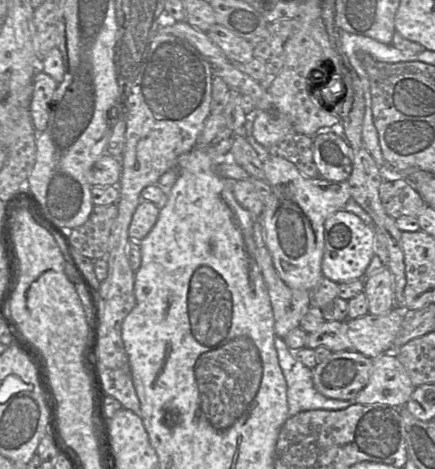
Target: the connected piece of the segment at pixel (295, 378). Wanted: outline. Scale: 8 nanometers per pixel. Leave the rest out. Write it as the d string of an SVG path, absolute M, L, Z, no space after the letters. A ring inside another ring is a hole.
M276 337L274 344L278 355L279 365L287 384L287 404L289 416L308 410L331 410L331 407L338 407L340 409L340 406L348 407L349 403L353 401L353 399L330 399L320 394L313 384L312 369L295 360L292 356L291 350L287 347L283 338Z

